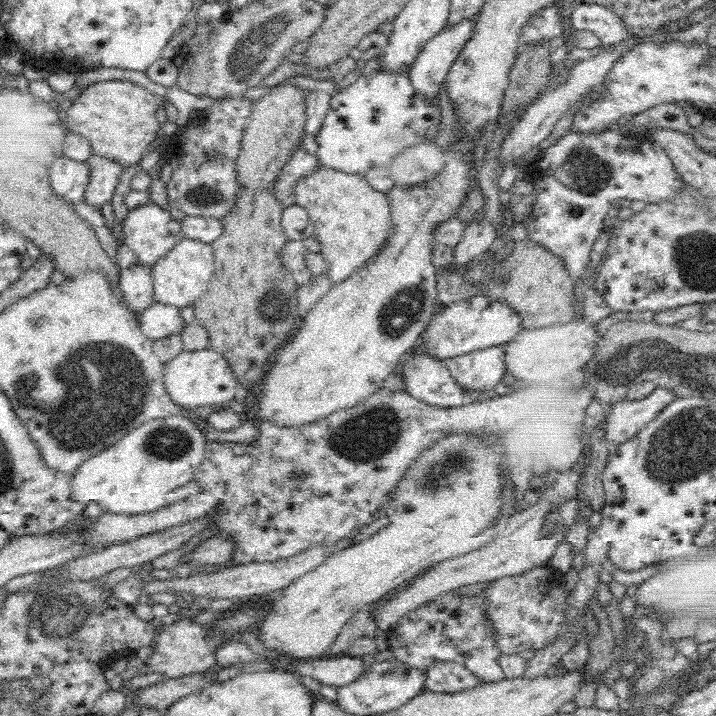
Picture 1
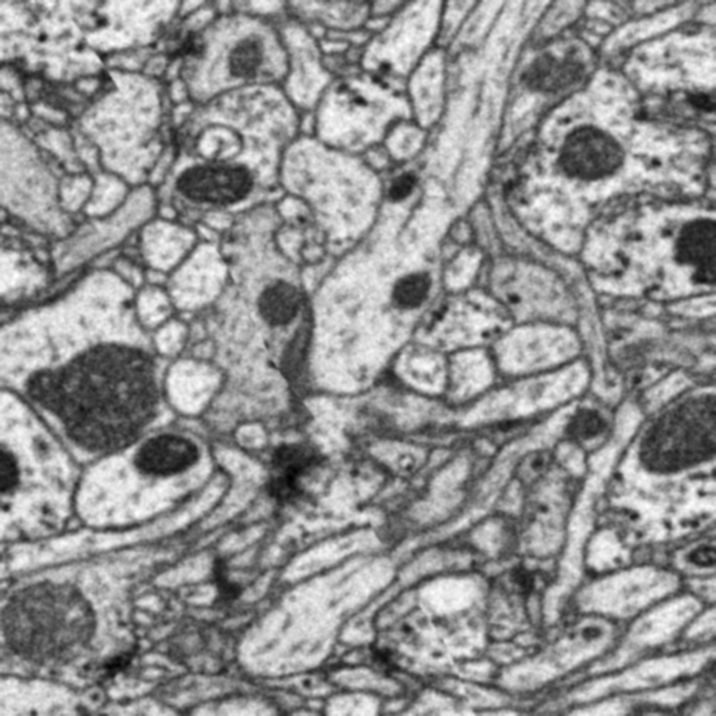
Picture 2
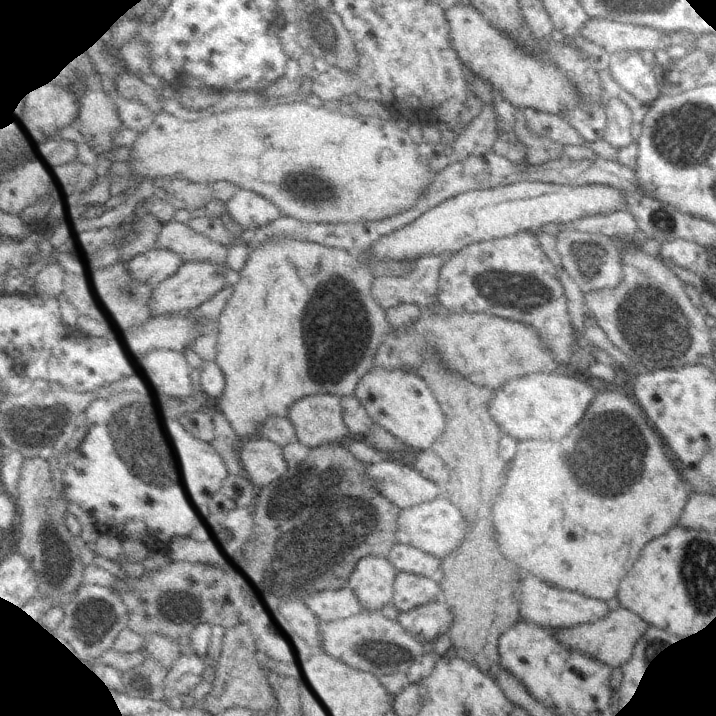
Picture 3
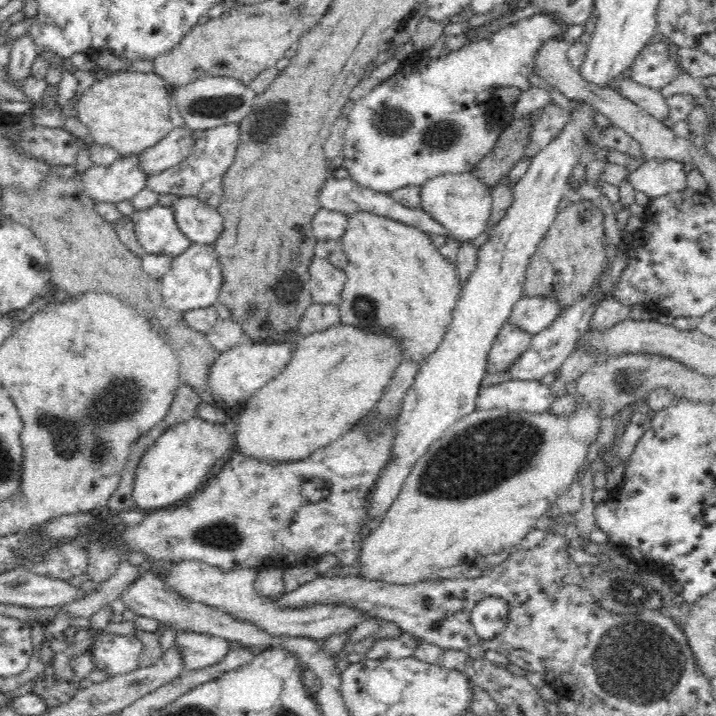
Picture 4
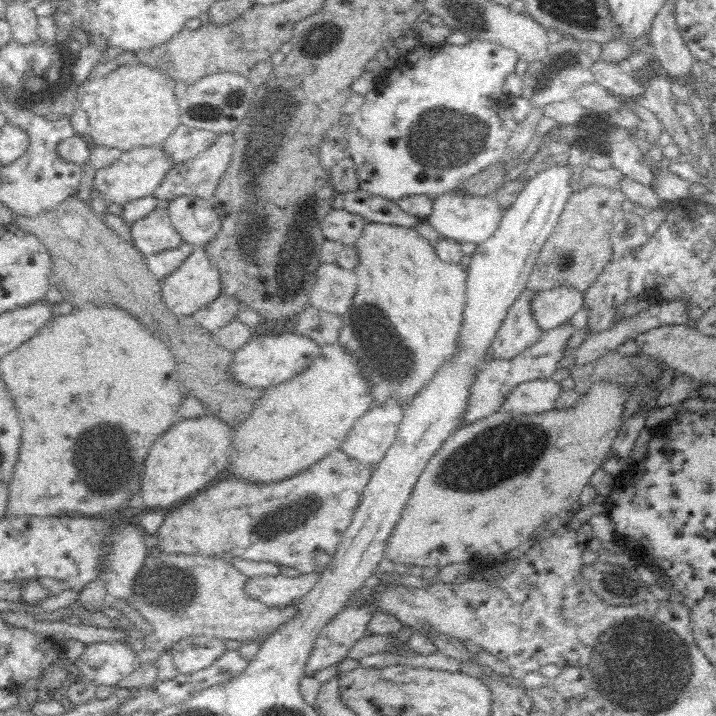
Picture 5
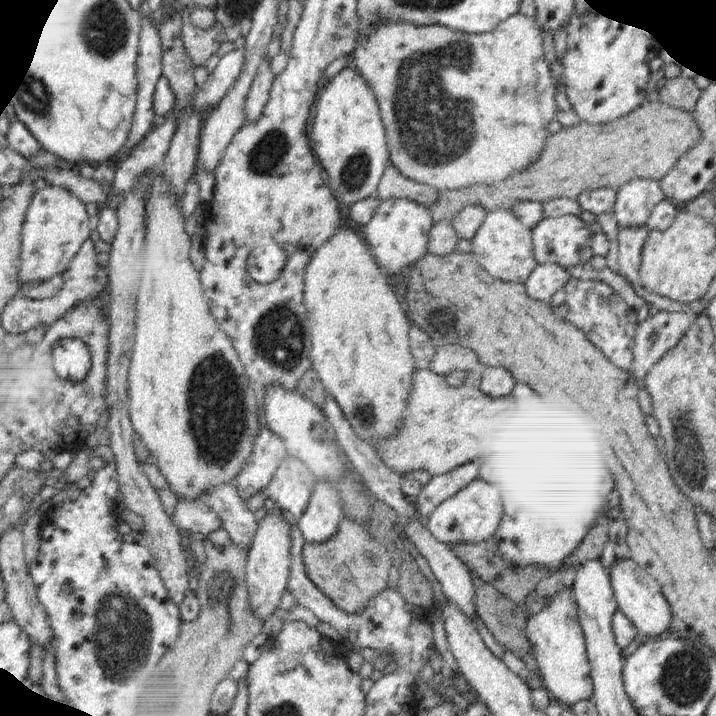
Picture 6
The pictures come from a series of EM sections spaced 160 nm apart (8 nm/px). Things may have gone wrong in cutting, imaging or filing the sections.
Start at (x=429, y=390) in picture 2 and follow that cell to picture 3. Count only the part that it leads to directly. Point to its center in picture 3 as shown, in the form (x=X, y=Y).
(x=250, y=209)

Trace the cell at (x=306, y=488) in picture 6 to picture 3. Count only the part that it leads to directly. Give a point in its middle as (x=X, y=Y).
(x=194, y=282)

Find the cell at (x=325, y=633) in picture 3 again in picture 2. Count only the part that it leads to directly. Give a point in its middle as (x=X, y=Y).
(x=75, y=189)

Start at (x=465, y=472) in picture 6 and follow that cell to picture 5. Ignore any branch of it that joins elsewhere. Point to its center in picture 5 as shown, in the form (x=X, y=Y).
(x=374, y=210)

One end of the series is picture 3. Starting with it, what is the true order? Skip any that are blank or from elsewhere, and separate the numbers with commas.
3, 5, 4, 6, 1, 2

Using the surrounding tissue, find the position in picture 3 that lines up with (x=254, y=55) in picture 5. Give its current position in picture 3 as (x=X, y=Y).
(x=233, y=643)

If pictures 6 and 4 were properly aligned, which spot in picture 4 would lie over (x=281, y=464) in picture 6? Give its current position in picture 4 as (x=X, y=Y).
(x=487, y=379)

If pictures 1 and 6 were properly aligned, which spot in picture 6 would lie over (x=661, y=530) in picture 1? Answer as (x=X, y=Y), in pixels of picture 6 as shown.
(x=63, y=561)

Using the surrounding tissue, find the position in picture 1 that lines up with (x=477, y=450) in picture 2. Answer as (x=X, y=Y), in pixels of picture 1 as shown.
(x=471, y=459)

